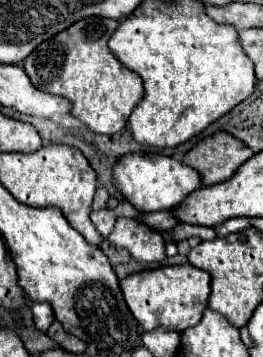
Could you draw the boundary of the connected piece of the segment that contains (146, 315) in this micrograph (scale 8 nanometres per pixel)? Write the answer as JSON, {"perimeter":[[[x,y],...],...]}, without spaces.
{"perimeter":[[[173,265],[173,267],[157,267],[145,269],[129,275],[121,281],[121,291],[127,307],[137,319],[143,331],[153,331],[157,327],[175,329],[183,333],[185,329],[197,325],[201,321],[203,311],[207,309],[209,299],[209,275],[203,269],[193,265]]]}

